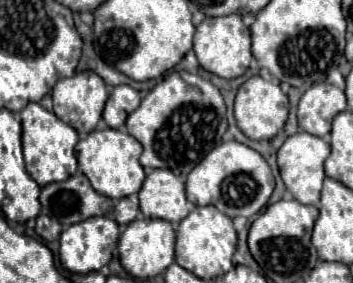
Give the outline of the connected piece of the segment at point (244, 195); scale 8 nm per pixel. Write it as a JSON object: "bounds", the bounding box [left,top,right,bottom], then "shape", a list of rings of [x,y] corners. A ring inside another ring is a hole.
{"bounds":[186,141,274,217],"shape":[[[226,141],[214,147],[190,173],[186,179],[186,199],[194,205],[214,205],[228,217],[252,217],[256,215],[270,199],[274,191],[274,177],[266,159],[242,145],[238,141]]]}

